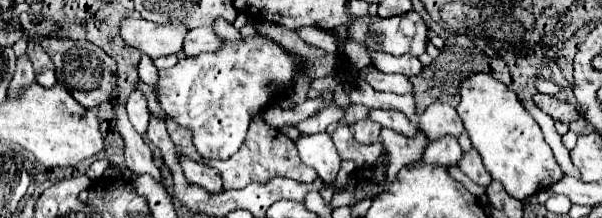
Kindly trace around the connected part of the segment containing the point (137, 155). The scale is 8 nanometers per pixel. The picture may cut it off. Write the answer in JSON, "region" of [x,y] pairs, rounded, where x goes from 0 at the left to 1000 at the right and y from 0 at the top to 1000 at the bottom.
{"region":[[[191,472],[188,482],[191,500],[191,601],[198,601],[198,619],[204,628],[204,656],[208,656],[208,766],[228,803],[238,803],[238,794],[248,794],[251,812],[257,812],[261,830],[267,830],[267,784],[264,766],[254,748],[254,711],[251,711],[251,683],[248,665],[241,656],[241,638],[221,592],[221,573],[214,573],[214,546],[211,546],[211,509],[208,509],[208,482],[201,472]]]}

